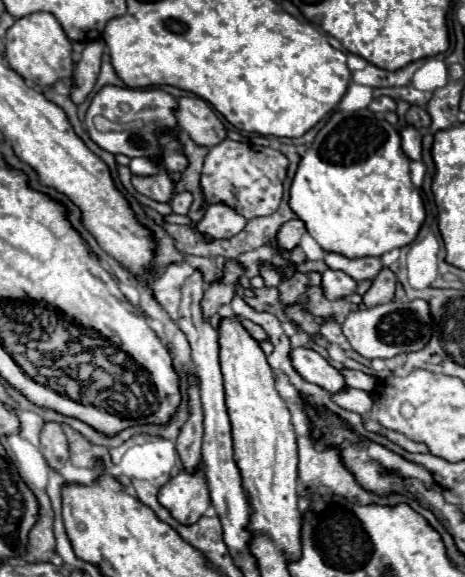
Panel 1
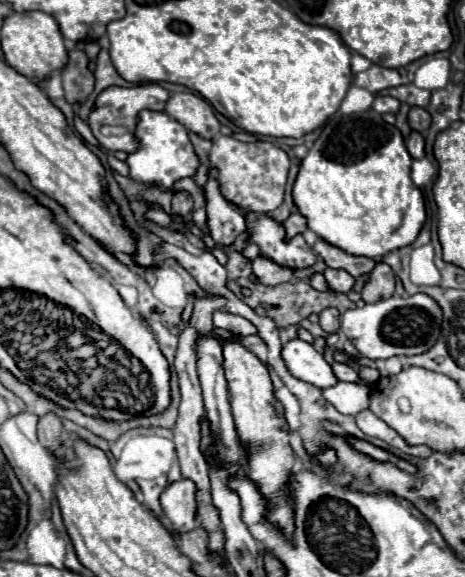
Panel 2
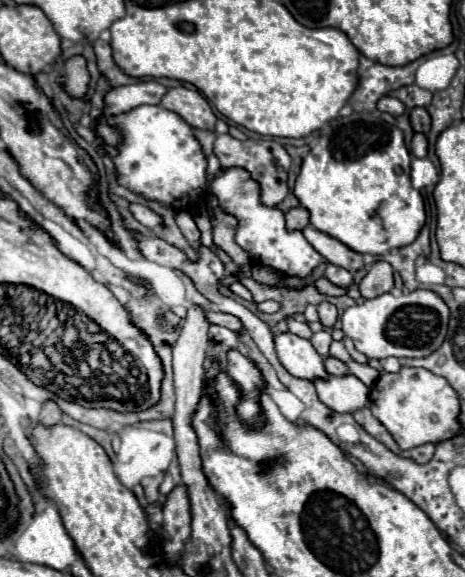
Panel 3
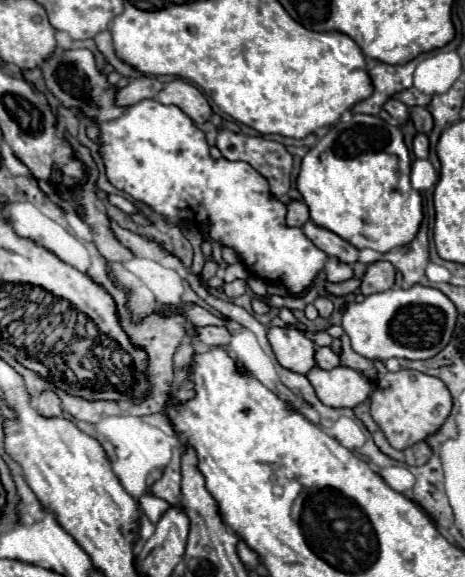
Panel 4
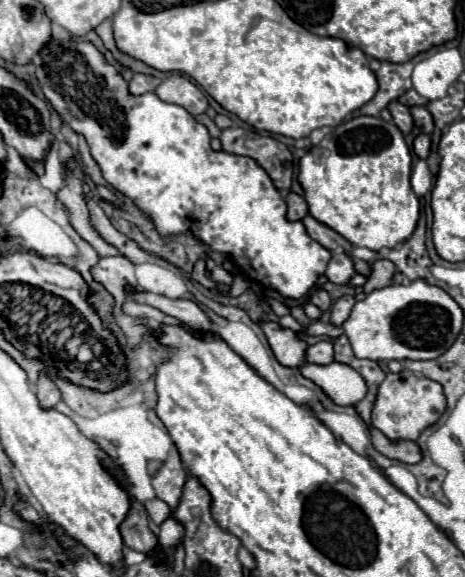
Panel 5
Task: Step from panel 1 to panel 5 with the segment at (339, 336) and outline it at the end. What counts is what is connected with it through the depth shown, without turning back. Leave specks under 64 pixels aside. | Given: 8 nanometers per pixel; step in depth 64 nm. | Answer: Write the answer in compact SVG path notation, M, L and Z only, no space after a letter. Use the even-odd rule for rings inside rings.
M314 290L312 296L310 296L310 302L316 304L316 306L318 306L320 310L324 310L324 312L326 312L326 310L330 308L330 304L332 304L332 302L330 302L330 296L328 296L326 290Z

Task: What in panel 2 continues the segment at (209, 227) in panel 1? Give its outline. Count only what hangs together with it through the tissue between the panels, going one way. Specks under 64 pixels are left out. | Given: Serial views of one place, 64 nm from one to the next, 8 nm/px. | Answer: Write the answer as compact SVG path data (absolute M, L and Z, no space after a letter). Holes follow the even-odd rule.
M208 168L208 180L204 186L206 202L208 202L208 228L210 236L220 246L232 246L238 234L244 232L244 216L220 194L218 188L218 172L216 168Z

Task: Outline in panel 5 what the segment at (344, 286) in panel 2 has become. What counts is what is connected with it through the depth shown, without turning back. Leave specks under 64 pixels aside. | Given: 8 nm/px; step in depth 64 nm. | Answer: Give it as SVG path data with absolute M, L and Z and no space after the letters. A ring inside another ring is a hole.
M332 254L328 268L326 268L326 278L334 284L344 284L354 276L354 264L348 254Z

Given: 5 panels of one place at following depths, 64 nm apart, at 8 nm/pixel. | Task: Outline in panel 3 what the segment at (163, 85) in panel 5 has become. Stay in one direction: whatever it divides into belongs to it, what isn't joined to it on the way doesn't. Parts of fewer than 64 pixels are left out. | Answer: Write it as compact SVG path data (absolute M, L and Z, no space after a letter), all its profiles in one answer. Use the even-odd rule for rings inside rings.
M184 86L170 88L164 94L160 104L164 108L174 110L176 114L180 114L194 128L210 128L210 130L214 130L216 116L212 112L210 104L206 102L206 98L194 88L184 88Z

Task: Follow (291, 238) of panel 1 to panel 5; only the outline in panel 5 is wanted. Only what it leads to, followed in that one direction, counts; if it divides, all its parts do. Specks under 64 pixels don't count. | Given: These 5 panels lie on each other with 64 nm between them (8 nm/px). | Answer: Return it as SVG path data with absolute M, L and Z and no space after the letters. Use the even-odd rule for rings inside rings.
M288 192L286 202L288 202L288 220L302 220L308 214L308 204L300 194Z

